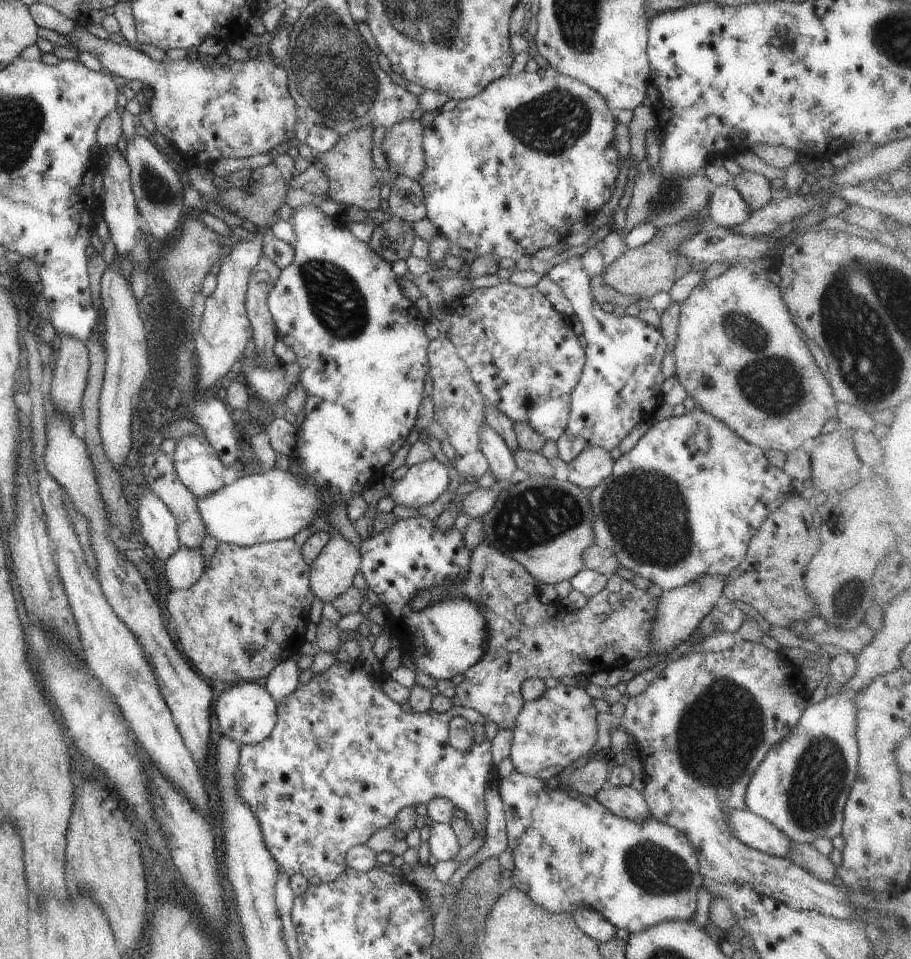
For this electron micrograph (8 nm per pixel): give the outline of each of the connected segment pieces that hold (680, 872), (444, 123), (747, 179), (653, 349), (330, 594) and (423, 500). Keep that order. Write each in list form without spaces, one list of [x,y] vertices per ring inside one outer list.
[[[516,770],[510,776],[501,778],[498,792],[504,805],[507,820],[507,848],[514,855],[515,865],[512,872],[514,875],[511,878],[512,884],[518,890],[526,893],[536,904],[543,906],[546,910],[553,913],[570,913],[572,912],[571,906],[590,907],[603,914],[617,929],[628,930],[629,934],[640,932],[640,930],[644,930],[648,926],[654,926],[654,924],[660,924],[664,920],[691,920],[694,918],[697,904],[696,894],[698,894],[698,889],[703,886],[703,876],[700,874],[696,850],[692,848],[692,844],[686,838],[686,834],[682,834],[680,830],[676,830],[676,828],[660,822],[654,816],[650,816],[644,822],[634,822],[634,818],[620,818],[620,816],[616,816],[611,810],[602,806],[592,796],[578,794],[578,792],[574,792],[570,788],[548,790],[540,778],[526,776]]]
[[[522,71],[520,74],[510,74],[508,73],[506,76],[491,82],[480,94],[476,94],[476,96],[472,98],[468,98],[466,100],[460,100],[457,102],[456,107],[450,111],[439,111],[439,113],[434,117],[434,120],[429,125],[426,125],[423,128],[423,148],[424,148],[424,156],[426,160],[426,170],[422,172],[422,176],[420,176],[420,180],[417,180],[422,186],[422,190],[425,196],[425,207],[427,208],[427,217],[432,221],[432,224],[436,226],[439,230],[439,233],[445,234],[446,238],[449,240],[450,245],[455,250],[468,250],[473,252],[476,257],[485,254],[493,254],[496,257],[500,258],[512,258],[512,260],[518,261],[522,256],[530,256],[534,255],[541,248],[547,248],[556,246],[558,244],[563,244],[565,238],[570,234],[572,226],[574,226],[575,222],[578,221],[587,221],[587,216],[592,215],[597,210],[600,210],[614,192],[614,188],[616,188],[616,178],[618,178],[618,171],[620,166],[620,152],[616,150],[616,136],[614,136],[614,128],[616,128],[617,123],[616,112],[611,108],[608,108],[606,102],[604,102],[604,98],[596,92],[590,86],[586,86],[586,84],[582,84],[579,80],[575,78],[570,78],[566,75],[560,75],[553,77],[551,74],[547,76],[540,76],[538,73],[529,73],[527,71]]]
[[[742,170],[742,174],[733,177],[731,183],[743,196],[752,211],[766,206],[766,203],[775,197],[769,179],[760,173]]]
[[[571,252],[566,262],[554,266],[547,274],[570,300],[575,317],[582,323],[586,338],[584,370],[571,394],[568,424],[556,441],[559,458],[569,463],[583,450],[600,447],[609,453],[632,432],[644,414],[655,412],[664,375],[662,360],[669,352],[661,330],[636,315],[615,316],[605,312],[594,300],[591,277],[582,268],[582,254]]]
[[[334,528],[318,558],[309,564],[310,588],[314,596],[331,603],[344,594],[360,571],[361,562],[358,548]]]
[[[437,458],[420,462],[404,473],[404,478],[395,482],[390,498],[408,508],[422,508],[432,504],[448,488],[449,468]]]

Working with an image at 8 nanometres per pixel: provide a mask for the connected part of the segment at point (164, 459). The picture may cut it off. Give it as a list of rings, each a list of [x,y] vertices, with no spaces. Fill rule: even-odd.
[[[164,451],[150,452],[142,458],[142,466],[144,466],[144,474],[146,474],[147,488],[150,486],[150,490],[157,494],[167,504],[170,512],[174,514],[177,520],[178,536],[181,546],[188,546],[188,548],[198,548],[204,537],[207,534],[206,524],[202,522],[200,518],[200,512],[198,512],[197,498],[182,484],[178,472],[176,472],[176,466],[174,466],[174,460]]]

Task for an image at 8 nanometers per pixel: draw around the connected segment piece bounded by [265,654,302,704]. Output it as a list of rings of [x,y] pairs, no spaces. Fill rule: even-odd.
[[[300,654],[291,658],[286,658],[276,665],[274,670],[266,677],[266,690],[270,692],[270,696],[274,698],[274,702],[280,704],[288,694],[292,694],[296,690],[302,670],[298,666]]]

